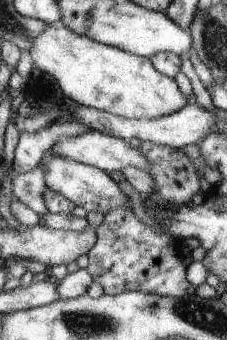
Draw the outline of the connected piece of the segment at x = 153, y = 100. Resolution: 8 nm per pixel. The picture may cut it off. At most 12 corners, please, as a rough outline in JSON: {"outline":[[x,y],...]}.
{"outline":[[61,21],[27,51],[67,102],[128,119],[188,105],[150,58]]}

